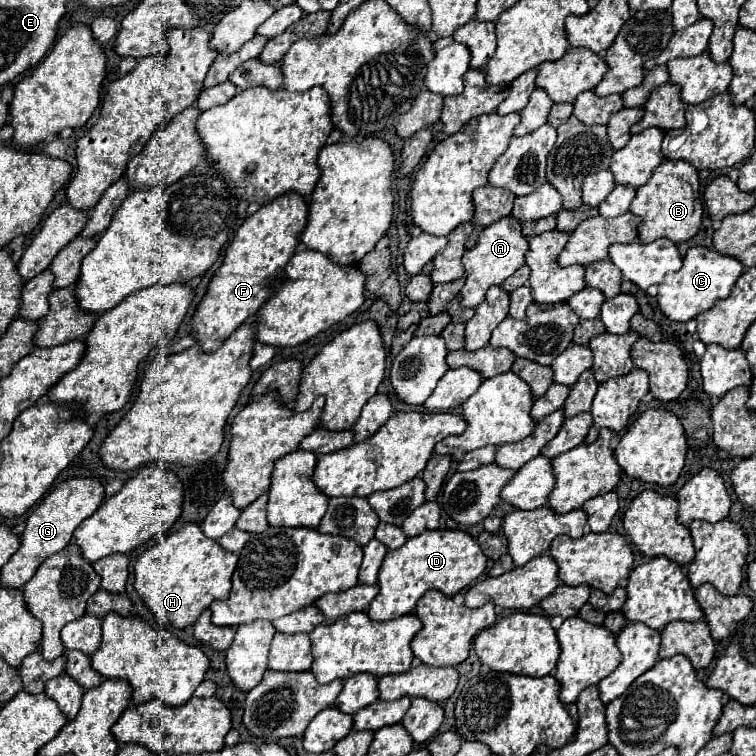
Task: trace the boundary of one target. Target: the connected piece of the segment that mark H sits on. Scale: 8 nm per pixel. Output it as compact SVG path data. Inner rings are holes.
M185 524L181 530L163 536L155 546L139 554L133 588L159 624L185 628L191 626L213 600L227 598L235 564L237 556L207 538L199 530L199 524Z

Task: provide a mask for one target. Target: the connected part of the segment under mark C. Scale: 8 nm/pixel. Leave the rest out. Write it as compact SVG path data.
M703 246L689 248L689 252L683 258L683 266L677 272L667 274L667 278L661 282L657 290L657 304L659 310L673 322L687 322L693 320L697 314L709 310L719 300L727 298L741 276L743 264L731 256L723 256L715 250L707 250Z

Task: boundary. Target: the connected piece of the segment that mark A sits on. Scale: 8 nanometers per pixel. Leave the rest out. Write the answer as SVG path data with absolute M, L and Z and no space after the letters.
M507 216L483 230L479 234L477 244L471 250L465 250L461 262L467 272L465 286L461 288L461 306L465 308L477 308L479 302L485 300L485 292L491 286L499 286L505 278L509 278L515 270L519 270L525 264L525 252L527 252L527 238L521 236L521 224Z

